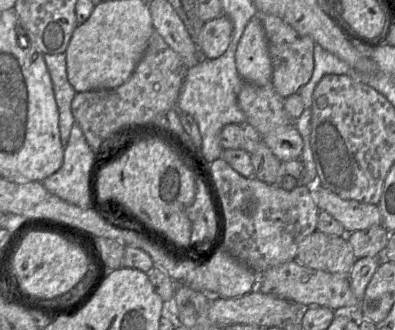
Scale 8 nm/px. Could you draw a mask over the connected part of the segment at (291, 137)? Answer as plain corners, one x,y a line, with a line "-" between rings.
294,123
280,126
262,137
281,162
300,159
304,142

